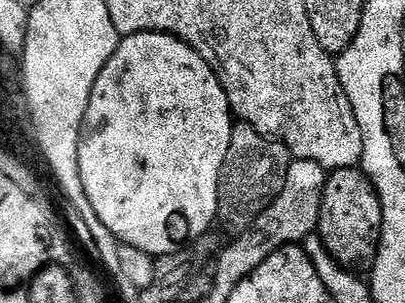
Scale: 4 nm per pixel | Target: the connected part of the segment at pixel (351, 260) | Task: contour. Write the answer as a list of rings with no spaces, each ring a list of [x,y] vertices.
[[[360,168],[351,170],[335,170],[326,177],[325,191],[321,201],[321,220],[319,233],[327,252],[340,266],[357,268],[353,266],[368,267],[377,256],[377,245],[381,243],[381,201],[373,183],[369,181],[365,171]]]

